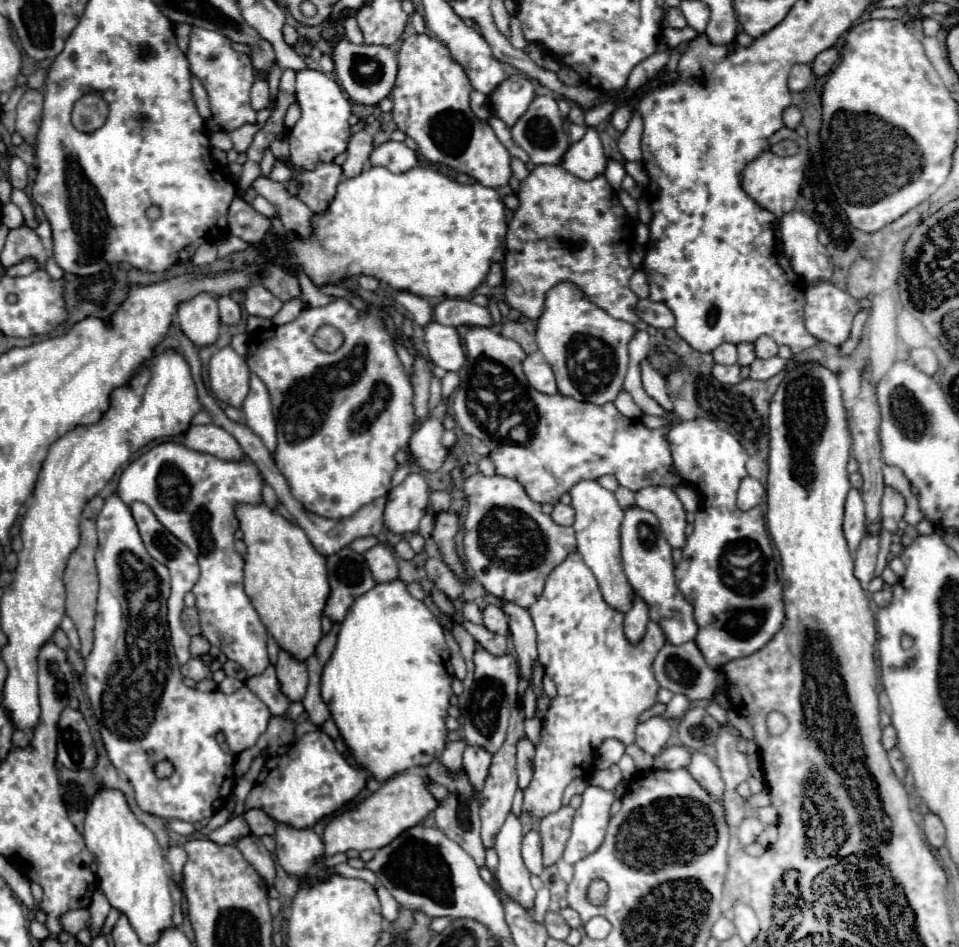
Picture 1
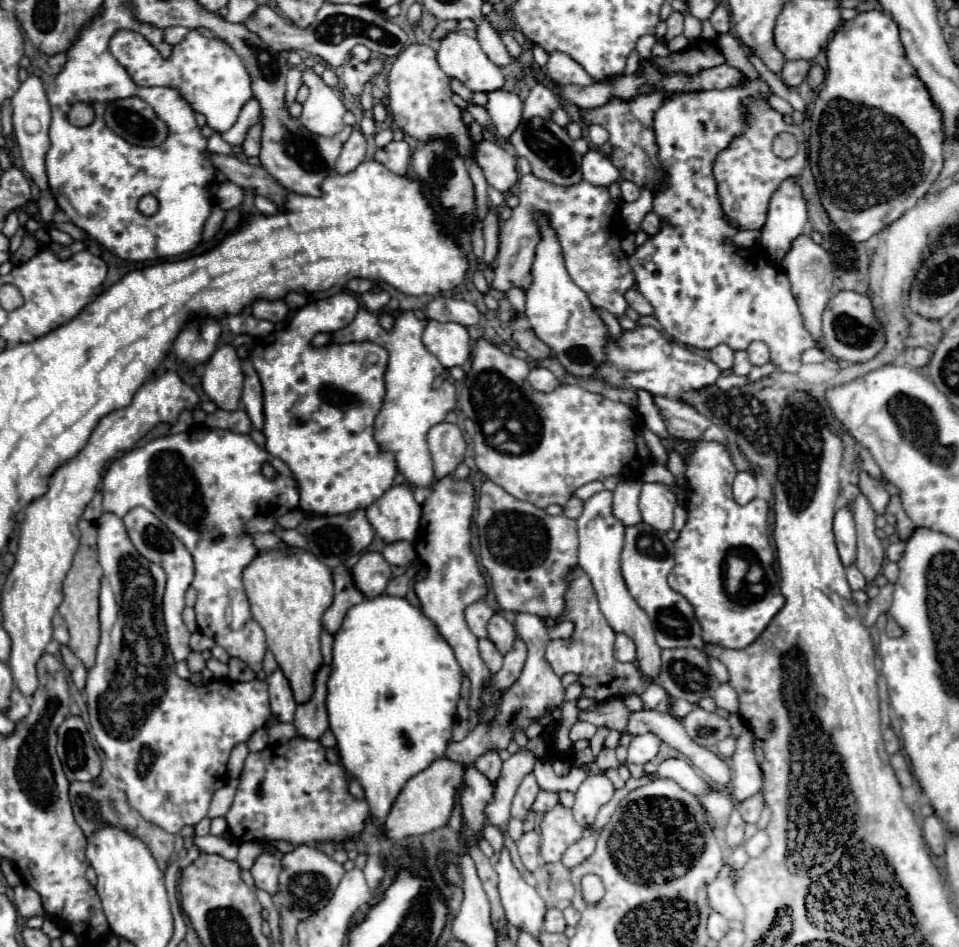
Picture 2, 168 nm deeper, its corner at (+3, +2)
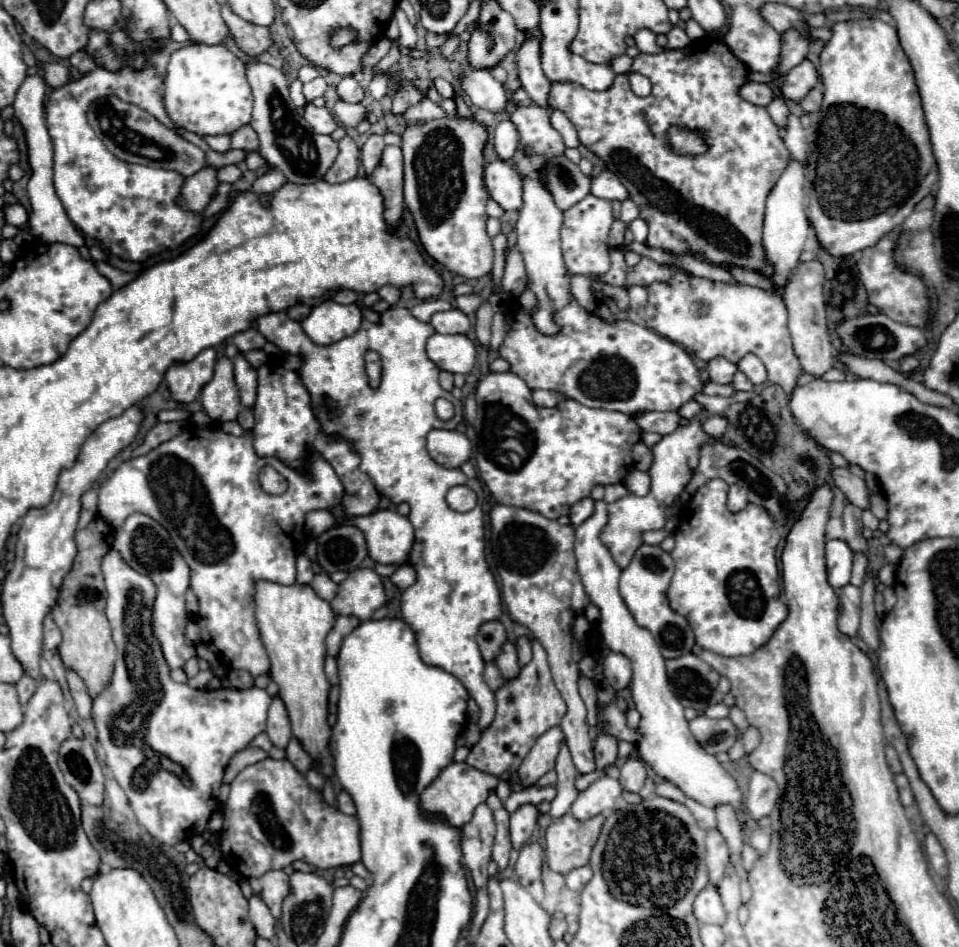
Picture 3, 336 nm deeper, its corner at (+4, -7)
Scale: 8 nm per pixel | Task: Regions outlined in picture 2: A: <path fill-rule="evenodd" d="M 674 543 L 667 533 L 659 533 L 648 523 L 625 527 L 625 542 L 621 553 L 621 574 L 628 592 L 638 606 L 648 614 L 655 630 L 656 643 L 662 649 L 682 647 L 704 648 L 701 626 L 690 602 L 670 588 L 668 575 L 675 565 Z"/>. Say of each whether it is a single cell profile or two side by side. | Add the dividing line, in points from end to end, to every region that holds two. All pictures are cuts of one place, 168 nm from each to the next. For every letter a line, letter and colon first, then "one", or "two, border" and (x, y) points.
A: one

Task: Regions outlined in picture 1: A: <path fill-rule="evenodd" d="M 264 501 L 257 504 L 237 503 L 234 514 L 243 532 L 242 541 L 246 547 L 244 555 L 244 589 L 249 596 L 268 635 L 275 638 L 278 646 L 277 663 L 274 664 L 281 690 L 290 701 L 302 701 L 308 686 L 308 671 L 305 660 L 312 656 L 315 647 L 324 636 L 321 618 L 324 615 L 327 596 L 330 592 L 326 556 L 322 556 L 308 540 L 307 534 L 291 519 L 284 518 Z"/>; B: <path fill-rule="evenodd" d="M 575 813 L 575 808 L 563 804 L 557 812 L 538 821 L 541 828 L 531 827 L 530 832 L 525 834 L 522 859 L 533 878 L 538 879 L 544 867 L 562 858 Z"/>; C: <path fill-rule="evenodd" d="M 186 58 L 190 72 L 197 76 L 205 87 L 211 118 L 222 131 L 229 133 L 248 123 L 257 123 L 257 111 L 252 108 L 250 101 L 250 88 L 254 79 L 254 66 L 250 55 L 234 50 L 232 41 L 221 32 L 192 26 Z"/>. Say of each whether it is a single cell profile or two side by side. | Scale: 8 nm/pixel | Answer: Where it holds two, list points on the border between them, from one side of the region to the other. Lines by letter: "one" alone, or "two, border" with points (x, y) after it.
A: two, border (280, 649), (285, 649), (298, 659), (304, 661)
B: two, border (536, 828), (540, 837), (541, 856), (544, 866)
C: one

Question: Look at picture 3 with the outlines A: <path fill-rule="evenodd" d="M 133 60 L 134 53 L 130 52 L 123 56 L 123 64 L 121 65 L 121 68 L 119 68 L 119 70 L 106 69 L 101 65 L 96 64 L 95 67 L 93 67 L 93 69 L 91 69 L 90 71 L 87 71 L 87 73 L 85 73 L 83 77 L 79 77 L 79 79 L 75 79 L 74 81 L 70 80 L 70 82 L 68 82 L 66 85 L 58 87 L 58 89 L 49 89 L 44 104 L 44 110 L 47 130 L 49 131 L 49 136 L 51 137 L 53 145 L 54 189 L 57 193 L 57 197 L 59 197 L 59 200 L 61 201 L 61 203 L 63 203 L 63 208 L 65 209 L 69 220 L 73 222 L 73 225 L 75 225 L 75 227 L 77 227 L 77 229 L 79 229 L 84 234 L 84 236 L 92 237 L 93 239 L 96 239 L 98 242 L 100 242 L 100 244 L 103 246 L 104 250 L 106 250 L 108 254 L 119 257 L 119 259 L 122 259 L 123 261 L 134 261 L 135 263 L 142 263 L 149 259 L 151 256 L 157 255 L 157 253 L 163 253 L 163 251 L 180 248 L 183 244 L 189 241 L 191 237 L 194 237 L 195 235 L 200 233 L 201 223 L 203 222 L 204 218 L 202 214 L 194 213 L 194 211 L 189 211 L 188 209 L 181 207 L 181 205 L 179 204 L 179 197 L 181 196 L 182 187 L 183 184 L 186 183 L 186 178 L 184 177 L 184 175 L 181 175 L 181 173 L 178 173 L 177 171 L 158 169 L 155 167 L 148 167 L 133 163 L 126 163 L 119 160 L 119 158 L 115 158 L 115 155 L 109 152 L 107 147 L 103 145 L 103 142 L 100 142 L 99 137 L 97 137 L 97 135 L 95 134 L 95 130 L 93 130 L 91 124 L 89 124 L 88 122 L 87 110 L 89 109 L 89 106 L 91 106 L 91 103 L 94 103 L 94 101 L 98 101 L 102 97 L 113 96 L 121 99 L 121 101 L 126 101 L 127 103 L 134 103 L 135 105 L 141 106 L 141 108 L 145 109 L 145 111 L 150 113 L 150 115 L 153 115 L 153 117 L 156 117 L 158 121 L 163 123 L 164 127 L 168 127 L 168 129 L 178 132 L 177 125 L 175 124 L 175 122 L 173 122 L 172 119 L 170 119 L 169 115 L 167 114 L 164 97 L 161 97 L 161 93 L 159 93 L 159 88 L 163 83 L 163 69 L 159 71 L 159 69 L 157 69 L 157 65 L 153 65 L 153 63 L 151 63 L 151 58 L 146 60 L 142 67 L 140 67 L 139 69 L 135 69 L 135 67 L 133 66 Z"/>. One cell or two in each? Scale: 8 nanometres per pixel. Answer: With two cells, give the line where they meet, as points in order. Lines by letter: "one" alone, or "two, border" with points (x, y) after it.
A: one

